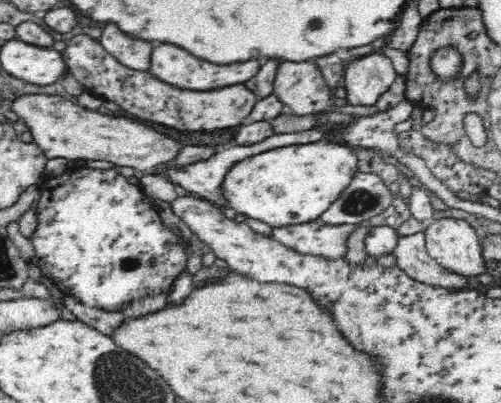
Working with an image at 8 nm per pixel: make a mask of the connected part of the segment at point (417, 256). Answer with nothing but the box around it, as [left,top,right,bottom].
[391,229,469,291]

